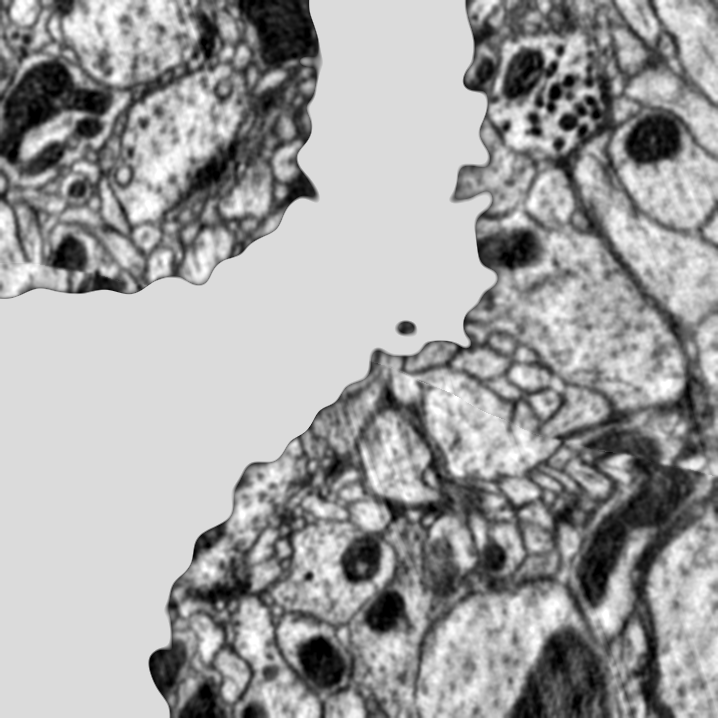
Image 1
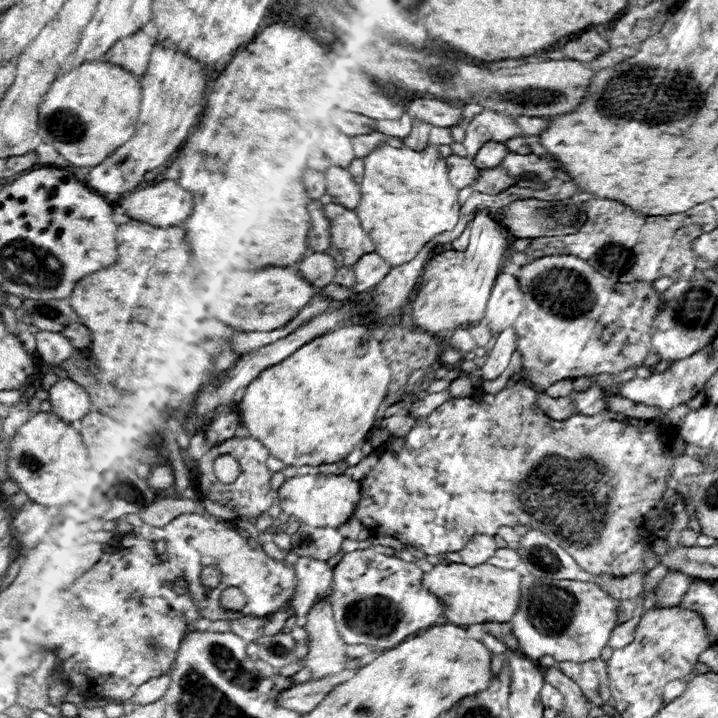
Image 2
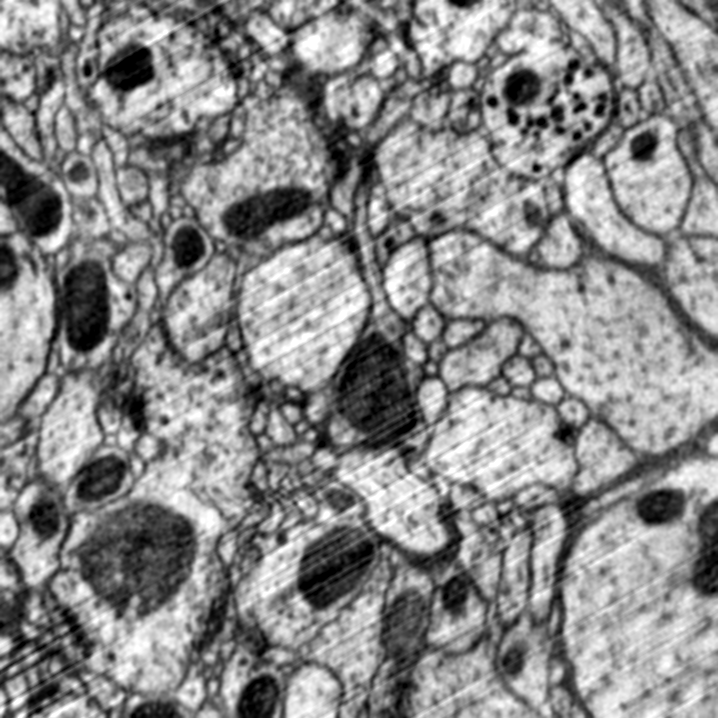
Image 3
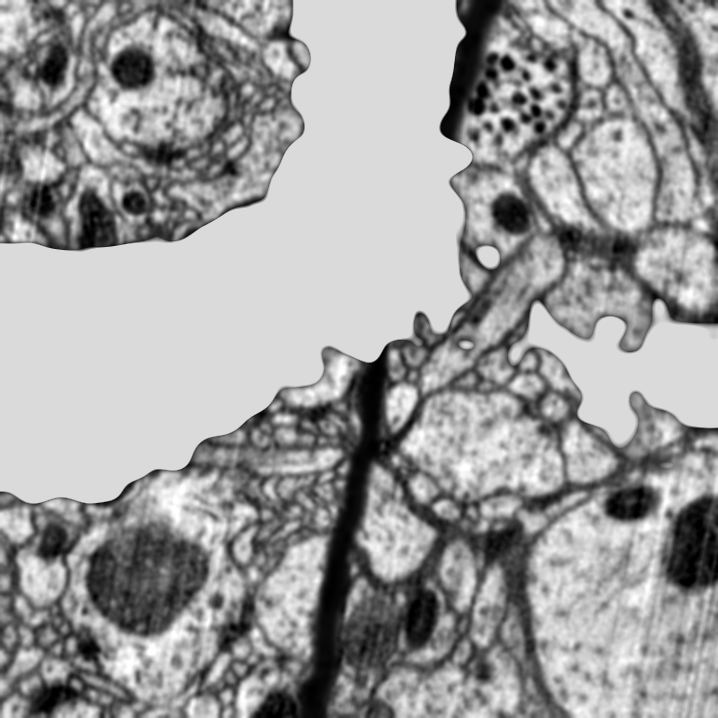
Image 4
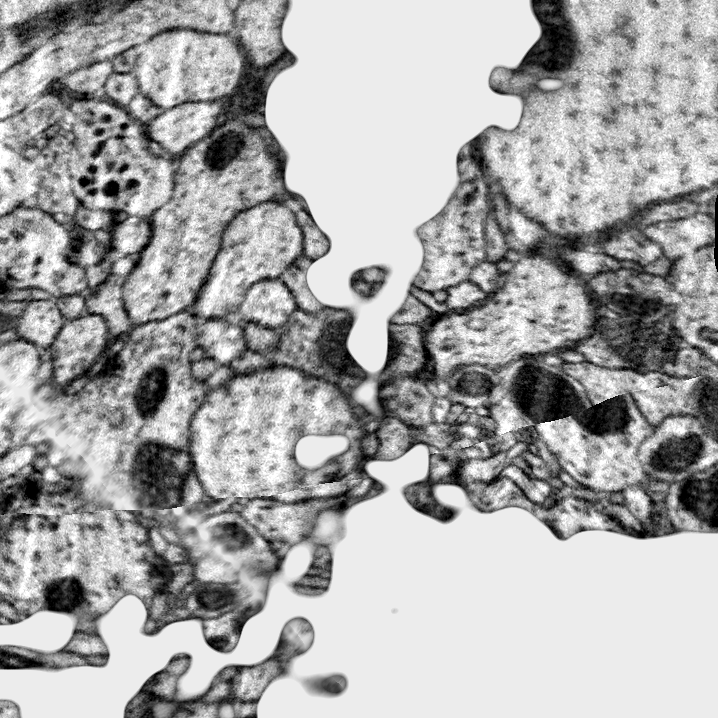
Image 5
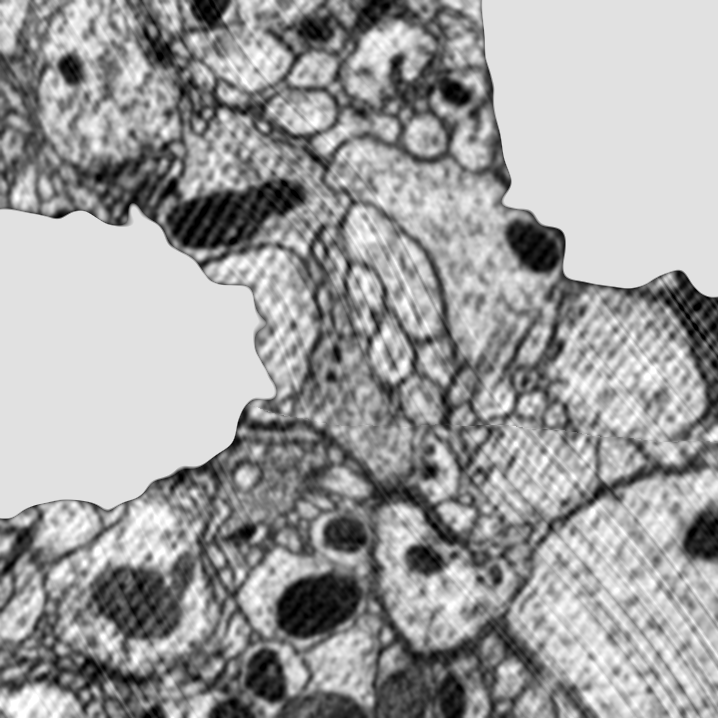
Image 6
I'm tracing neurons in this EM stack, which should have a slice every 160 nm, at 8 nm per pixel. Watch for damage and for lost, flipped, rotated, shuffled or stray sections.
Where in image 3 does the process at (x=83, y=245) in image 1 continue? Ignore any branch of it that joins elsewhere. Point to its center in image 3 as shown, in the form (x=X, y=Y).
(x=94, y=304)

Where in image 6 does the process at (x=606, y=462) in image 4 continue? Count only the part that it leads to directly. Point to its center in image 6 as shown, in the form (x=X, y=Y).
(x=621, y=462)

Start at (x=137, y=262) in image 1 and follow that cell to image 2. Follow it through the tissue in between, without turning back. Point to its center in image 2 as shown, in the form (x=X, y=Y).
(x=326, y=658)

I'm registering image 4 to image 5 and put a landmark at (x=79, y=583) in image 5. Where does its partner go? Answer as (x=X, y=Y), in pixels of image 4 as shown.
(x=137, y=86)

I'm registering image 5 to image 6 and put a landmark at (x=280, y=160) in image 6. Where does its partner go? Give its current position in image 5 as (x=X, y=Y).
(x=121, y=387)

